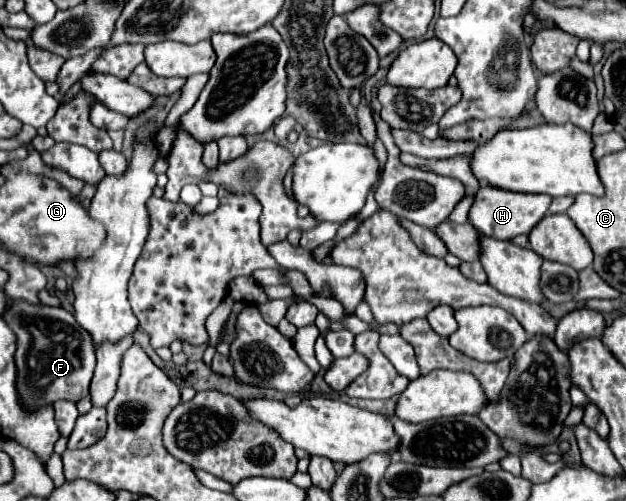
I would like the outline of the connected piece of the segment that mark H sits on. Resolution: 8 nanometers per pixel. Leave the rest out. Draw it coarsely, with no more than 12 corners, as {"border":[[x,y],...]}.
{"border":[[484,185],[468,221],[510,241],[546,215],[550,195]]}

